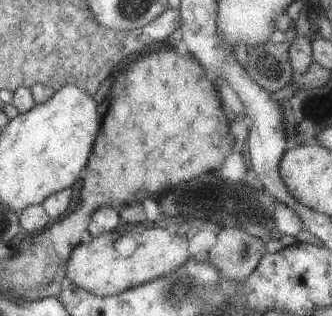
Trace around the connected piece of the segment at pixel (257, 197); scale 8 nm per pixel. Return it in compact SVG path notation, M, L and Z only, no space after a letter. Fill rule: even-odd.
M215 171L203 173L189 183L181 185L179 189L173 189L167 197L159 199L162 214L166 217L185 215L185 217L205 217L215 221L214 230L222 227L241 228L247 235L257 237L261 241L268 242L271 239L279 239L281 233L273 223L273 207L276 206L276 199L269 195L265 188L252 188L242 183L234 181L228 183L226 180L218 179ZM205 205L205 207L203 207Z

